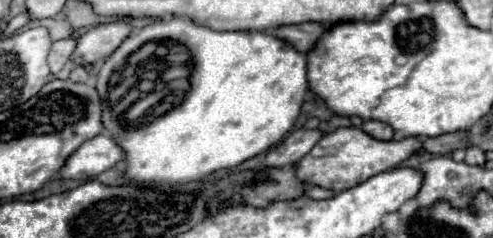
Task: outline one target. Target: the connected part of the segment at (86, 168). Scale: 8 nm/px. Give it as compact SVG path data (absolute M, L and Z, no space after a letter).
M97 135L95 139L85 141L71 157L69 163L61 169L61 177L89 181L99 173L113 169L125 161L125 151L109 135Z

